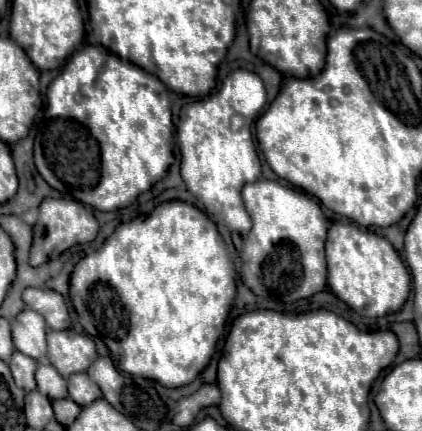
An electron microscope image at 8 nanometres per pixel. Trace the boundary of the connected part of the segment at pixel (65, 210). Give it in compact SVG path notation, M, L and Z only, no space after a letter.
M46 198L40 204L40 216L38 222L34 224L34 242L30 250L30 264L38 266L46 262L48 258L56 258L60 252L74 244L84 244L92 242L98 234L98 220L94 214L76 200L66 200L66 198Z

